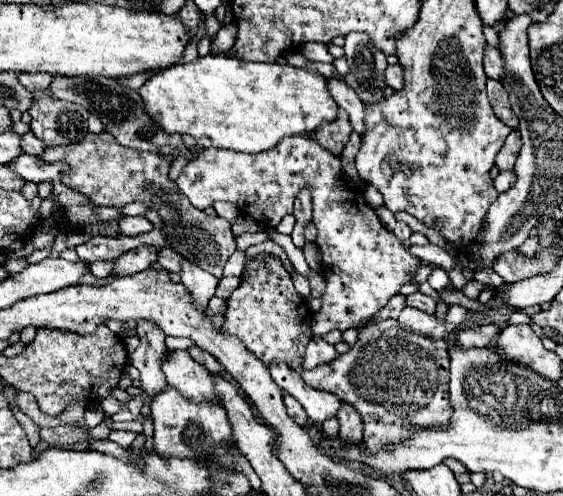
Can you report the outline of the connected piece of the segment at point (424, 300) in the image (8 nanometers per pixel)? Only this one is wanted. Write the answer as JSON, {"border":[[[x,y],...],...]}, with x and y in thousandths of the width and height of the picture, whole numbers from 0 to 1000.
{"border":[[[734,591],[734,595],[723,595],[723,615],[726,619],[737,619],[737,623],[744,623],[744,627],[751,627],[751,631],[762,631],[762,635],[769,635],[773,631],[773,619],[776,619],[776,607],[769,603],[769,599],[762,599],[762,595],[751,595],[751,591]]]}

